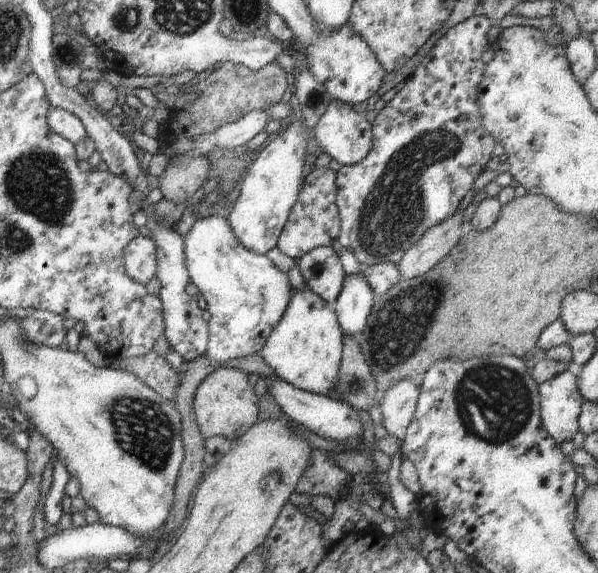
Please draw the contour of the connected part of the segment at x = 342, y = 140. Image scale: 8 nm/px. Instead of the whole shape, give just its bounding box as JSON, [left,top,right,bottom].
[314,101,372,166]

